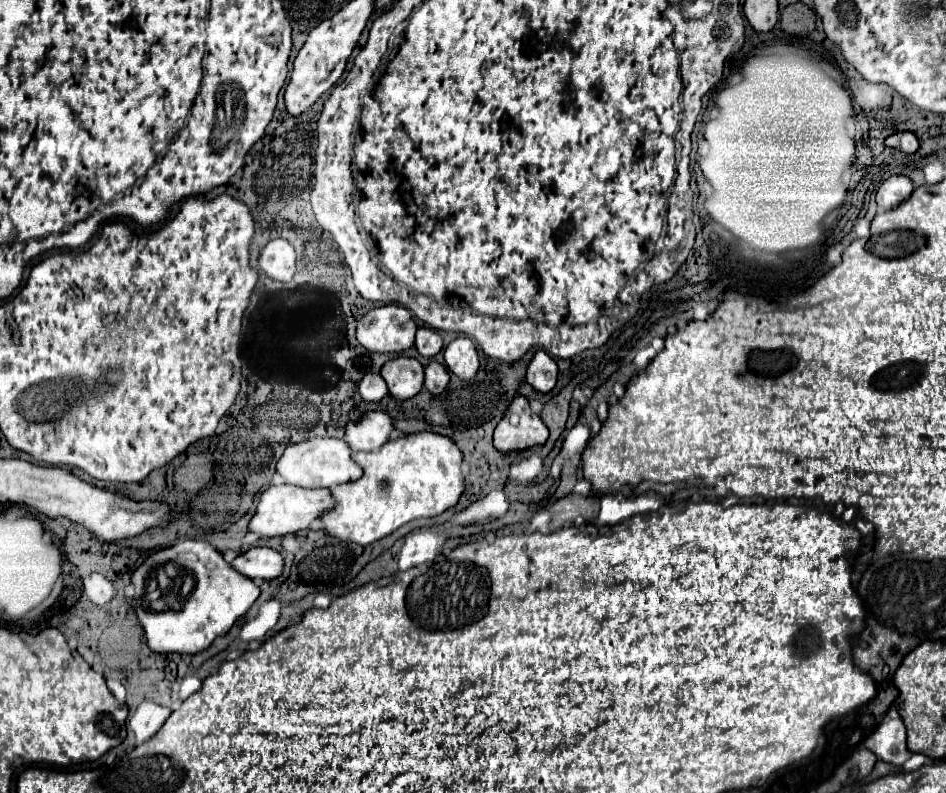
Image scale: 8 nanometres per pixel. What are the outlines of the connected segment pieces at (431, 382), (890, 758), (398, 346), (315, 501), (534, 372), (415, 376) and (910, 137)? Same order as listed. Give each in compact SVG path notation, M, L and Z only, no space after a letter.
M433 360L429 366L425 366L425 388L431 394L441 394L445 390L447 382L449 382L449 372L443 364Z
M891 718L883 722L867 740L865 746L875 752L881 760L889 764L903 766L911 752L907 748L907 736L905 736L905 724L901 718Z
M397 304L373 308L357 322L357 340L369 352L403 352L415 342L417 324L411 312Z
M281 484L281 486L271 486L265 492L259 494L257 500L257 510L249 522L249 532L259 534L261 538L269 536L285 536L289 532L297 532L307 528L323 510L331 508L333 500L327 488L317 488L317 490L305 490L299 486L291 484Z
M537 350L527 366L525 380L539 392L551 392L557 382L557 364L547 352Z
M399 356L383 364L381 376L387 382L389 394L397 400L413 398L423 388L423 366L419 360Z
M905 130L905 132L895 132L895 134L887 136L885 144L887 144L887 146L893 146L893 148L897 148L897 150L901 150L901 152L915 152L915 150L919 148L917 136L915 136L913 132L909 132L909 130Z

